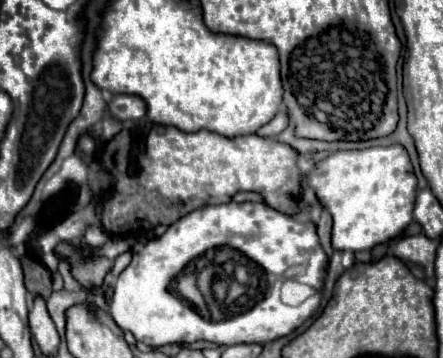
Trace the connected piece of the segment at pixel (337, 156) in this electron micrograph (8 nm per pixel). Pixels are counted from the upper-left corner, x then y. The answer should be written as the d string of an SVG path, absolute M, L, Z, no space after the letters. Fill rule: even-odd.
M402 145L338 151L330 157L326 157L320 167L314 167L312 175L304 175L304 179L306 179L304 189L312 189L316 193L316 197L320 199L320 203L328 209L328 213L334 219L334 227L332 227L334 249L340 249L340 251L372 249L374 245L380 245L380 243L386 243L386 241L398 237L412 221L418 179L414 175L410 157Z

